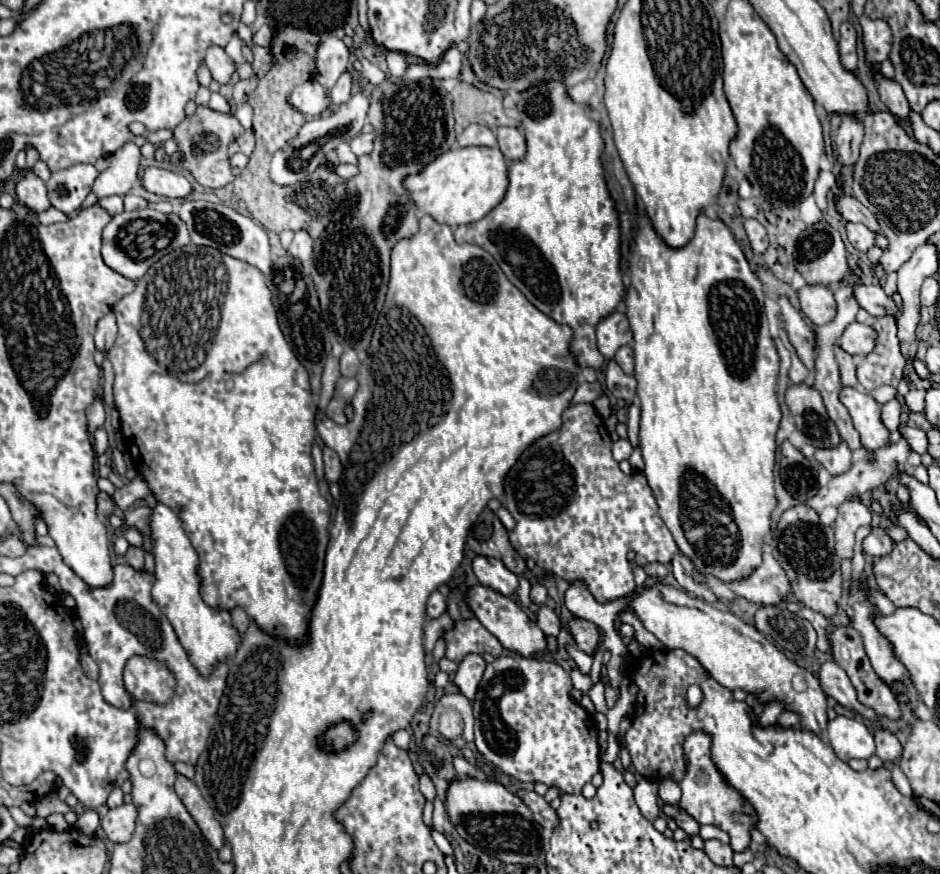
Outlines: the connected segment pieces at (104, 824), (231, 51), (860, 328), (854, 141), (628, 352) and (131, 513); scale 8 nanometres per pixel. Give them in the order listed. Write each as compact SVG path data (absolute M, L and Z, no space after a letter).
M121 804L101 818L101 828L111 842L127 842L133 836L135 818L137 808L133 804Z
M233 34L233 38L231 38L231 42L227 44L227 48L225 48L225 52L235 60L235 64L239 66L241 62L243 62L243 56L241 56L241 48L243 48L243 42L237 38L237 34Z
M853 322L845 328L839 346L851 356L865 356L875 348L875 330L867 324Z
M843 116L837 136L833 140L833 148L837 152L837 160L841 166L855 166L859 160L859 146L863 140L863 124L855 116Z
M623 346L617 350L617 354L613 356L613 360L623 368L625 374L633 376L633 350L629 346Z
M141 506L141 508L137 508L137 510L127 510L127 512L125 512L125 522L127 522L127 526L139 528L143 534L149 534L147 518L149 518L149 508L147 508L147 506Z

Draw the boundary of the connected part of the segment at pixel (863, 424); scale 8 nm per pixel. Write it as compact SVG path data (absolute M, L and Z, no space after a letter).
M841 388L839 400L847 408L853 426L859 432L861 444L867 450L881 448L889 438L889 430L879 420L879 404L869 394L855 388Z

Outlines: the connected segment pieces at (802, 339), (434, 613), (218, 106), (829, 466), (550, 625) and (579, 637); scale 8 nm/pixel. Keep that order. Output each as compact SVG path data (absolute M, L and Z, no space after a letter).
M781 296L777 304L781 308L781 318L783 318L789 342L795 346L801 362L807 368L813 368L813 336L815 336L813 328L803 318L803 314L791 306L791 302L785 296Z
M435 590L435 592L429 596L429 600L427 600L427 616L429 616L429 618L439 618L439 616L445 612L445 608L447 608L445 596Z
M212 93L211 99L209 102L209 107L215 111L222 112L222 113L231 112L229 103L219 93Z
M841 442L837 448L827 450L815 450L815 460L831 474L841 476L851 468L851 450L845 442Z
M541 606L541 608L539 608L537 624L539 624L539 628L541 628L547 636L559 636L559 632L561 632L561 622L559 622L557 614L555 614L551 608L547 608L547 606Z
M581 618L571 620L569 626L571 626L573 638L577 642L577 648L587 652L587 654L593 654L597 640L599 640L599 628L593 622L587 622L587 620L581 620Z

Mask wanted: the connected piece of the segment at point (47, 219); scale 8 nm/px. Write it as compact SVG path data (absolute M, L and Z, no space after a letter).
M49 208L45 212L39 212L37 218L39 218L41 224L55 224L55 222L67 222L69 220L69 216L65 216L63 212L59 212L55 208Z

